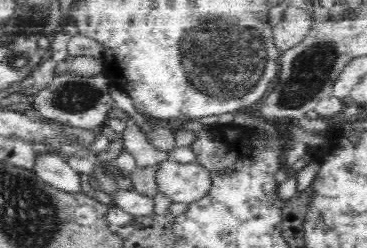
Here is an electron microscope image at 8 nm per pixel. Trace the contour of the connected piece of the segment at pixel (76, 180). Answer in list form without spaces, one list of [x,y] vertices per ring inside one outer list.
[[[58,151],[39,156],[33,170],[54,189],[71,194],[82,193],[81,173],[72,169]]]

